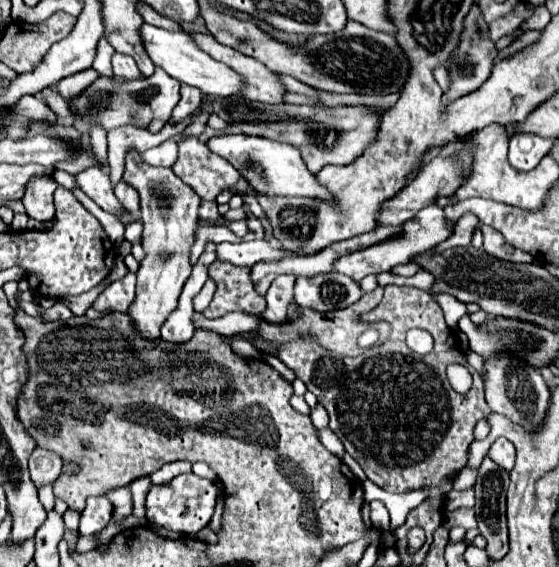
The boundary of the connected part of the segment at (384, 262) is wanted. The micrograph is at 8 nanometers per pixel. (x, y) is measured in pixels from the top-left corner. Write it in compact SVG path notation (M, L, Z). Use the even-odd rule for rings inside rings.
M431 204L423 210L419 210L411 220L407 220L403 224L405 232L399 236L399 238L393 238L393 240L387 240L387 242L381 242L381 244L375 244L371 248L365 248L365 250L359 250L359 252L353 252L353 254L347 254L343 256L339 262L335 262L335 270L353 278L355 282L359 282L361 278L369 276L369 274L381 274L381 272L389 272L393 266L397 264L407 264L411 262L413 256L421 254L421 252L427 252L427 250L433 250L437 244L441 244L443 240L447 240L451 234L453 234L453 226L443 208L437 206L437 204Z

